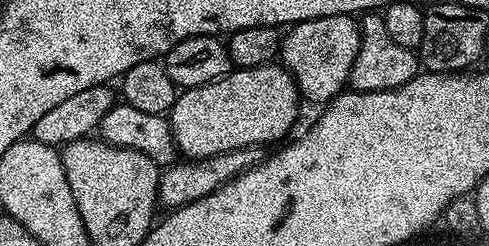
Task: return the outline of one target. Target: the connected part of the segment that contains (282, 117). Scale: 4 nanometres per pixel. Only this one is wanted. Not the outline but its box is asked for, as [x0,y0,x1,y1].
[168,66,298,159]

